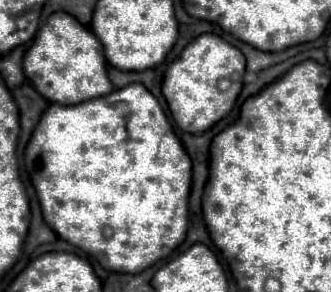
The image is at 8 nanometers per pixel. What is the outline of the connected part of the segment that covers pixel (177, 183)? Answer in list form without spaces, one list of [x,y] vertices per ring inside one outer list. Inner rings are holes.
[[[141,83],[77,105],[53,103],[41,115],[31,135],[25,149],[25,167],[37,189],[45,223],[61,239],[93,255],[109,271],[141,273],[155,261],[171,255],[185,239],[191,157],[175,137],[159,101]]]

